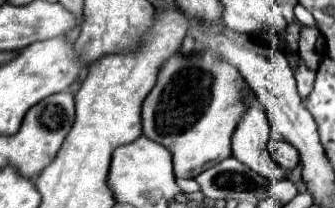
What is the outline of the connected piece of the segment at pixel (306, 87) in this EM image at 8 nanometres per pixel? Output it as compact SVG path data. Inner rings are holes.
M295 51L295 55L299 57L299 67L297 67L293 73L295 73L295 79L297 79L299 95L305 99L307 93L311 93L311 85L313 85L313 81L315 81L315 73L313 73L313 69L309 69L309 67L303 65L303 59L301 59L299 51Z

